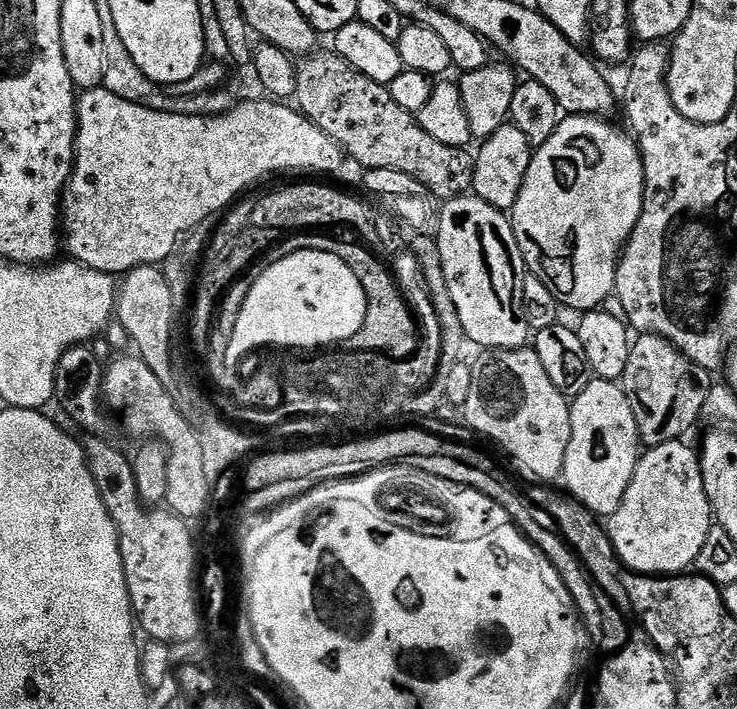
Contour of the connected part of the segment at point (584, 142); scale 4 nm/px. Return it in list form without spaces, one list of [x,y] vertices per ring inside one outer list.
[[[565,115],[560,121],[558,130],[554,130],[554,134],[544,145],[535,149],[532,153],[532,161],[530,162],[530,170],[526,170],[526,182],[522,182],[522,190],[518,194],[518,202],[512,208],[510,219],[512,229],[518,238],[518,246],[522,250],[522,258],[524,259],[525,269],[531,275],[538,278],[538,282],[542,282],[546,286],[546,290],[550,290],[550,294],[554,294],[557,304],[568,308],[580,308],[579,310],[596,310],[601,307],[600,304],[609,299],[613,295],[616,287],[616,265],[618,257],[628,239],[631,236],[634,226],[638,222],[638,218],[642,214],[642,206],[644,205],[644,159],[640,157],[640,150],[635,139],[630,138],[627,131],[619,132],[616,128],[608,125],[607,119],[599,116],[569,116]]]

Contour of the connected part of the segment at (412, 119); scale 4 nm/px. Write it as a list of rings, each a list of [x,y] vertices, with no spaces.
[[[316,50],[296,64],[294,104],[304,117],[314,122],[341,149],[349,161],[357,160],[361,169],[398,170],[410,174],[429,193],[447,202],[472,192],[476,161],[468,148],[442,146],[430,138],[413,113],[394,102],[389,85],[370,82],[358,74],[335,51]]]

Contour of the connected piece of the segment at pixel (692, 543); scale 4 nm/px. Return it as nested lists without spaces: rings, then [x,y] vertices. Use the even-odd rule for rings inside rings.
[[[683,439],[662,442],[662,446],[648,448],[636,463],[634,474],[630,478],[630,486],[626,486],[626,494],[613,516],[607,517],[608,536],[620,563],[641,574],[680,574],[695,565],[698,554],[702,550],[702,542],[706,542],[706,534],[714,526],[714,517],[710,498],[706,494],[706,486],[702,482],[702,466],[700,454],[695,447],[684,444]]]

